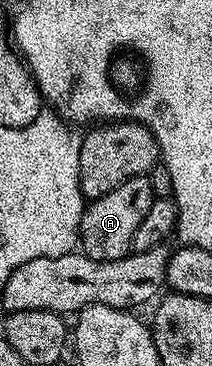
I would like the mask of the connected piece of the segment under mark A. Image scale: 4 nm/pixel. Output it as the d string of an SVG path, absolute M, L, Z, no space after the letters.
M134 176L121 182L109 194L90 201L79 219L78 243L84 256L94 260L120 260L132 251L133 234L141 226L141 218L149 214L156 196L147 176Z

